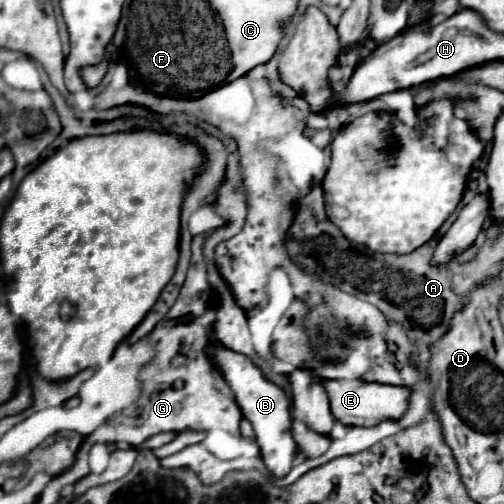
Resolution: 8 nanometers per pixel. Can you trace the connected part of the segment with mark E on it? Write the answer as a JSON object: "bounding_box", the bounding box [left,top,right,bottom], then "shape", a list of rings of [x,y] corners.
{"bounding_box":[322,380,408,426],"shape":[[[322,380],[332,416],[346,426],[374,426],[384,418],[402,418],[408,406],[408,390],[402,386],[368,384],[362,380]]]}

